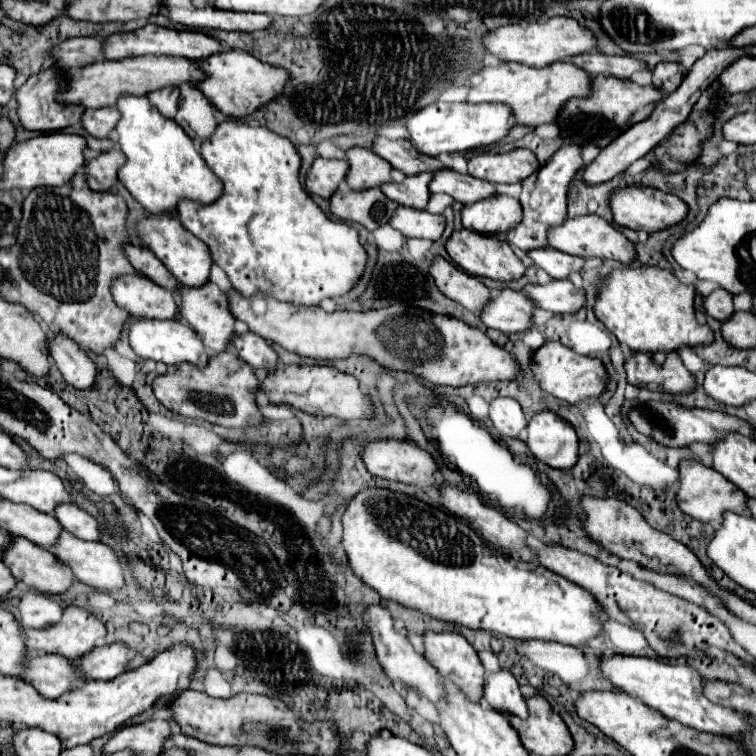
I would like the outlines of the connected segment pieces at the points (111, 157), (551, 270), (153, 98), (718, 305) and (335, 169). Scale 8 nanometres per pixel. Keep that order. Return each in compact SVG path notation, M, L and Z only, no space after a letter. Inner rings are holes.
M118 148L108 150L94 160L88 160L84 170L88 176L90 188L94 188L96 192L108 192L118 182L118 170L124 164L126 164L126 156Z
M556 248L532 250L532 252L528 252L528 256L532 258L532 262L538 268L546 270L556 280L558 278L568 278L572 272L582 272L582 268L584 268L584 258L560 252Z
M160 88L148 94L148 100L152 106L158 108L158 112L170 120L174 120L176 110L178 110L178 98L180 90L178 88Z
M720 288L720 290L714 290L710 296L706 296L704 306L706 306L706 312L708 312L712 318L720 320L720 322L728 320L728 316L734 314L732 294L730 294L728 290L722 290L722 288Z
M316 158L310 172L306 174L306 188L310 194L330 198L340 182L346 180L348 174L348 162L346 160L326 160Z

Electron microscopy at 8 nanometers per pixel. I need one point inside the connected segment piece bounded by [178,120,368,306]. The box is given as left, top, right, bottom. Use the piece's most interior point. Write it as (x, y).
(266, 233)

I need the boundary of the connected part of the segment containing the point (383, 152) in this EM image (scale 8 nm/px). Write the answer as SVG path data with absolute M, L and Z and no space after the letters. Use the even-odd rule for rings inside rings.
M378 136L372 148L378 156L388 160L395 169L402 170L406 176L422 174L422 172L438 172L444 164L434 156L420 154L408 140L388 140Z

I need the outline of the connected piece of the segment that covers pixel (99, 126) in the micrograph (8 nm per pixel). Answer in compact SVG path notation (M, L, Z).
M116 108L84 110L84 114L82 114L84 128L96 138L106 138L110 134L110 130L114 130L118 120L120 120L120 112Z

